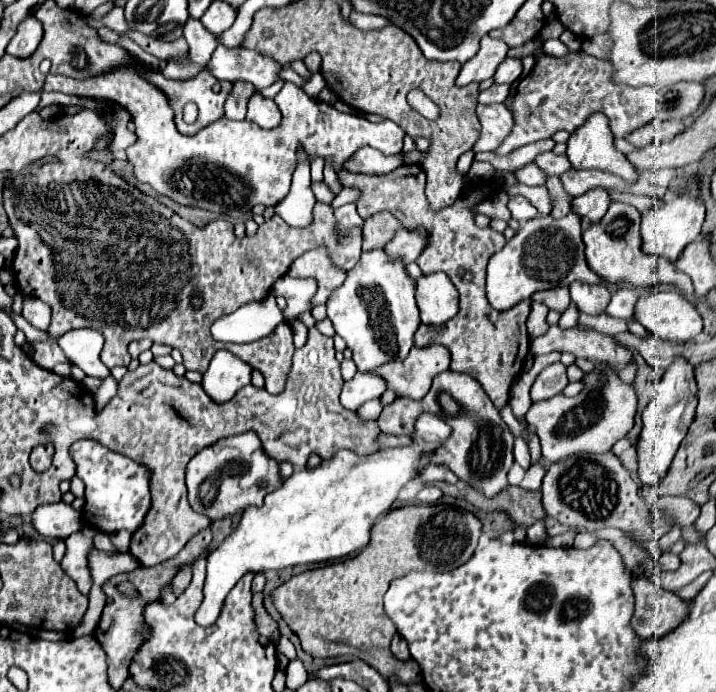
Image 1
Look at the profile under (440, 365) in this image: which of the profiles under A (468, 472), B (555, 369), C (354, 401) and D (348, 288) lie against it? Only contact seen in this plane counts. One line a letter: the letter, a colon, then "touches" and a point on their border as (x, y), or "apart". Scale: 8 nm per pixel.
A: touches (427, 391)
B: apart
C: touches (381, 378)
D: touches (395, 359)

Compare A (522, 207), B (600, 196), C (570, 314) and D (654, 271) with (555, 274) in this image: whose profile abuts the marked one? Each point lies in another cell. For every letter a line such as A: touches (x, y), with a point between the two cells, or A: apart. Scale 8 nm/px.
A: touches (529, 219)
B: touches (578, 215)
C: apart
D: touches (586, 258)

